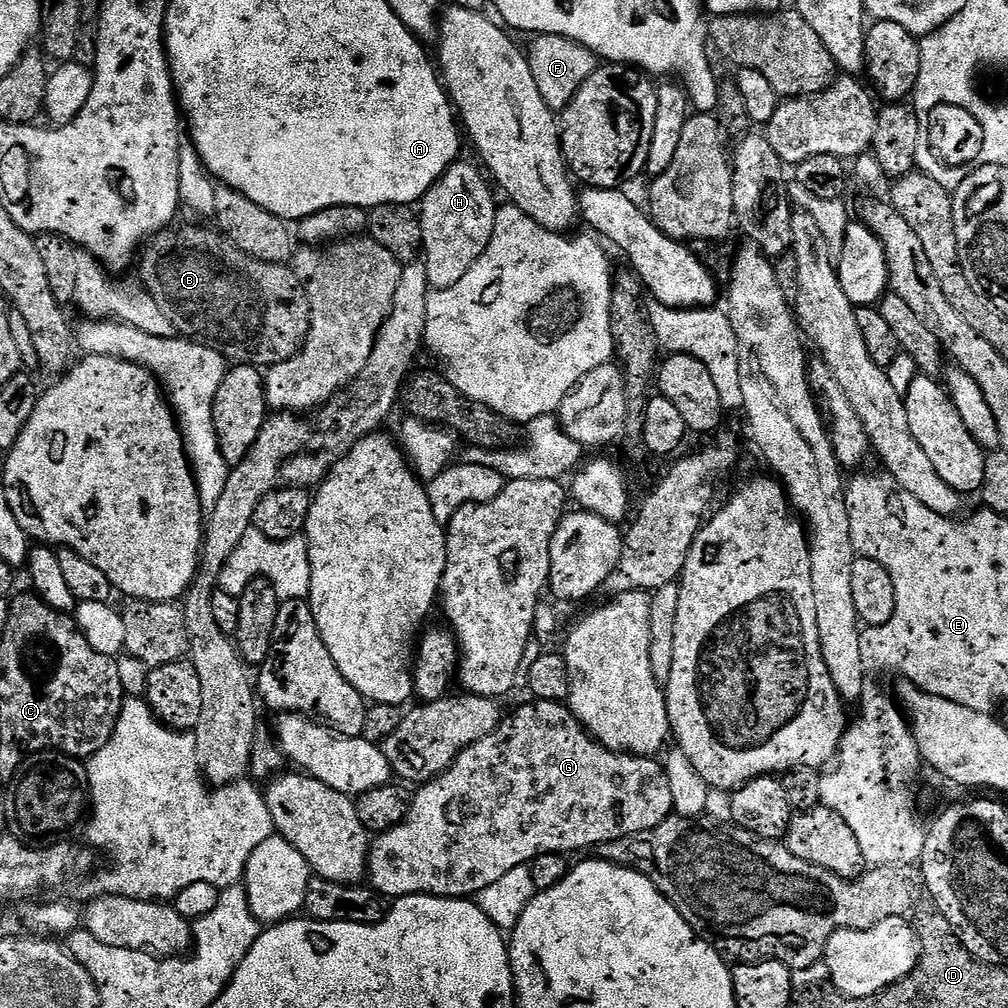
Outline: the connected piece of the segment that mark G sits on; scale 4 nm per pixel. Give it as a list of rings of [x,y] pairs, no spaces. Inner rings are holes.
[[[537,699],[532,704],[524,704],[517,710],[513,716],[505,715],[500,721],[500,725],[495,728],[490,734],[486,734],[486,738],[482,738],[478,742],[474,742],[470,747],[462,752],[446,771],[441,776],[436,776],[433,780],[427,781],[415,789],[412,805],[406,814],[406,818],[401,824],[390,829],[388,832],[381,832],[371,841],[368,850],[368,870],[366,873],[367,879],[370,881],[371,887],[375,888],[382,896],[389,898],[399,898],[402,896],[446,896],[449,898],[474,898],[479,892],[486,890],[488,886],[493,886],[494,882],[498,882],[500,878],[509,874],[510,870],[515,867],[522,867],[524,865],[531,865],[533,860],[538,859],[542,854],[550,854],[551,852],[559,852],[561,854],[573,854],[572,852],[580,852],[583,848],[592,848],[592,850],[599,849],[602,844],[609,844],[618,838],[626,838],[630,834],[642,834],[642,830],[654,830],[654,826],[658,826],[662,822],[666,822],[668,816],[673,815],[674,799],[670,792],[670,782],[667,781],[667,774],[665,772],[665,765],[659,759],[650,756],[631,756],[628,752],[615,752],[606,746],[602,746],[593,738],[589,732],[585,732],[583,726],[580,724],[580,719],[572,713],[571,708],[567,703],[560,703],[558,701],[546,701]]]

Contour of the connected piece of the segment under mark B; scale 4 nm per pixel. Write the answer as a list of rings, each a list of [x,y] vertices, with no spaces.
[[[188,224],[185,228],[176,229],[176,226],[169,226],[143,245],[142,251],[138,256],[138,268],[139,264],[140,280],[144,283],[142,285],[143,291],[148,292],[150,298],[158,304],[162,313],[166,314],[167,318],[175,326],[177,333],[181,337],[195,340],[198,344],[210,345],[214,350],[221,352],[225,360],[233,365],[250,364],[255,365],[260,370],[267,370],[272,365],[286,362],[291,356],[298,354],[300,347],[306,342],[308,331],[310,330],[310,322],[312,321],[312,311],[310,310],[308,296],[304,293],[304,287],[296,276],[295,267],[286,264],[271,264],[270,262],[262,262],[258,258],[250,258],[250,254],[238,250],[238,246],[234,246],[234,242],[230,242],[228,237],[215,227],[195,228],[194,225]]]

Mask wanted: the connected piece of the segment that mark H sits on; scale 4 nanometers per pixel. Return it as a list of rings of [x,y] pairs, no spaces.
[[[463,162],[452,164],[419,201],[418,215],[424,239],[422,263],[426,266],[429,289],[454,286],[454,282],[459,282],[466,275],[466,270],[482,258],[486,246],[490,246],[498,201],[488,189],[485,173],[477,168]]]

